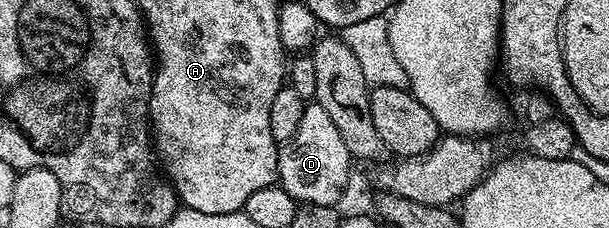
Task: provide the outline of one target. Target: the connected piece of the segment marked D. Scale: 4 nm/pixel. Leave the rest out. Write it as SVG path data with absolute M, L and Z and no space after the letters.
M310 103L300 115L300 127L296 127L296 135L281 142L277 184L302 205L337 206L350 181L350 164L352 158L348 147L344 147L344 139L340 131L336 131L328 111L324 111L324 107L317 103Z

